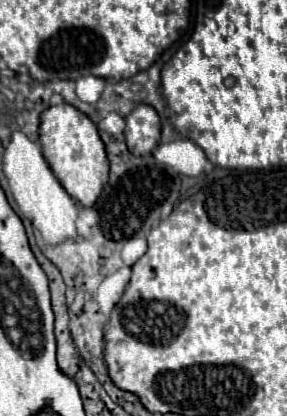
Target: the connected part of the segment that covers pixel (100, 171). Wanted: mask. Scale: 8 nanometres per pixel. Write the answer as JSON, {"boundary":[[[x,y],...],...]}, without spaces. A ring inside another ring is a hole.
{"boundary":[[[70,103],[52,105],[40,113],[38,143],[46,163],[50,165],[54,177],[62,183],[64,191],[82,207],[94,207],[102,189],[108,183],[108,155],[106,145],[100,139],[96,123]]]}

